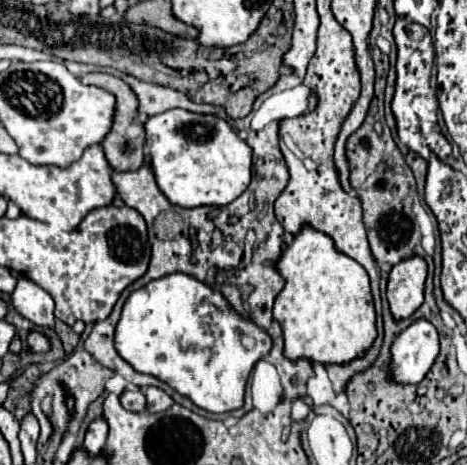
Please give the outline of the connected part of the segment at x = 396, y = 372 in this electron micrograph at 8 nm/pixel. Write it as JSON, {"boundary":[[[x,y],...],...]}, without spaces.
{"boundary":[[[427,319],[413,321],[391,345],[391,375],[399,383],[419,383],[439,355],[439,333]]]}

